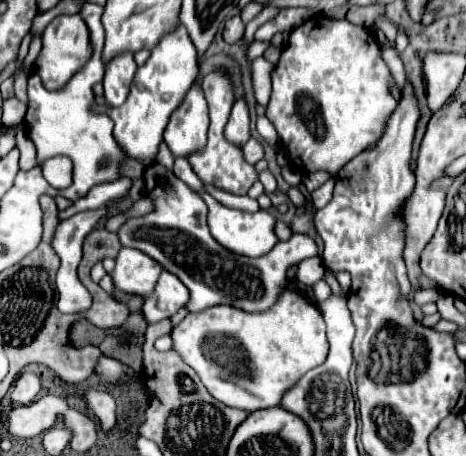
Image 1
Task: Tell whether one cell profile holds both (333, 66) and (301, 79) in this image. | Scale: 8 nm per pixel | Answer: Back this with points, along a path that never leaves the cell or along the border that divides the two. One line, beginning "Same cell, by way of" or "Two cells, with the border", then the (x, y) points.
Same cell, by way of (316, 66)

